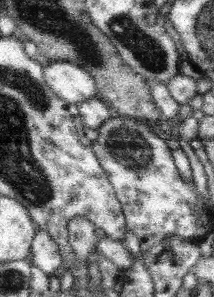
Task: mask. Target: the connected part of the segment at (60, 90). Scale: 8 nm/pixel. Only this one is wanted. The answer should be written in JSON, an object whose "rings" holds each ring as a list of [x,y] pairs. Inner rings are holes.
{"rings":[[[50,61],[45,68],[45,80],[54,93],[68,103],[81,104],[100,97],[97,81],[79,65],[65,61]]]}

